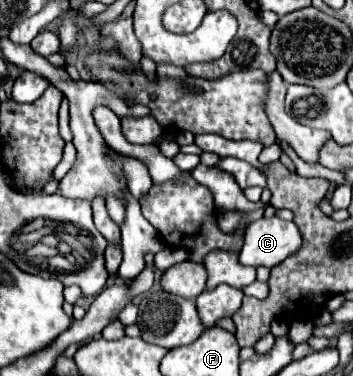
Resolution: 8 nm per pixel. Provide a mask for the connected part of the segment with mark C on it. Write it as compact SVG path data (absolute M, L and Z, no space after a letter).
M276 216L260 218L246 230L244 246L240 250L240 262L244 266L272 268L294 254L300 244L302 236L294 222L284 222Z

